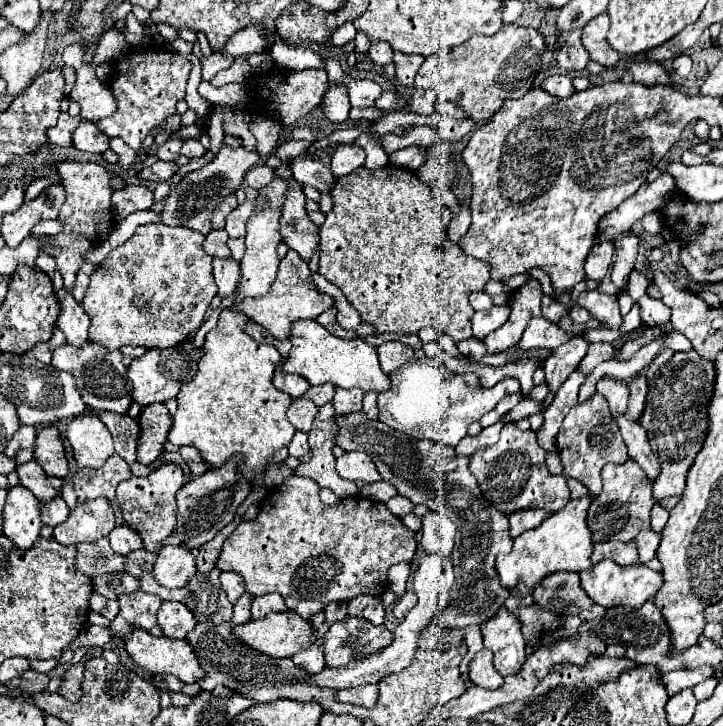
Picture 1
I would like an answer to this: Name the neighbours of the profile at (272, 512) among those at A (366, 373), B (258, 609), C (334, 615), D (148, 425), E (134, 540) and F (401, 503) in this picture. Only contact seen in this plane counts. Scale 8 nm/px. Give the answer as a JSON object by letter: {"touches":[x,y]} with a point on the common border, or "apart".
{"A":"apart","B":{"touches":[278,594]},"C":{"touches":[335,601]},"D":"apart","E":"apart","F":{"touches":[391,512]}}

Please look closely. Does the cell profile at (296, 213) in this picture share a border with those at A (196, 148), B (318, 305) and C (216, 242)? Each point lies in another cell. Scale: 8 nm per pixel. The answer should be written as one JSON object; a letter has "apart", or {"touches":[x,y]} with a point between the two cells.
{"A":"apart","B":{"touches":[298,254]},"C":"apart"}

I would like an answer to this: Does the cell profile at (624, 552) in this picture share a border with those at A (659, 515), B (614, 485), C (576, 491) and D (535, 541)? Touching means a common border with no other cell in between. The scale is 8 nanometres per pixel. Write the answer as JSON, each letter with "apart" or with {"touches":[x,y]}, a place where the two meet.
{"A":"apart","B":{"touches":[614,540]},"C":"apart","D":{"touches":[591,554]}}

